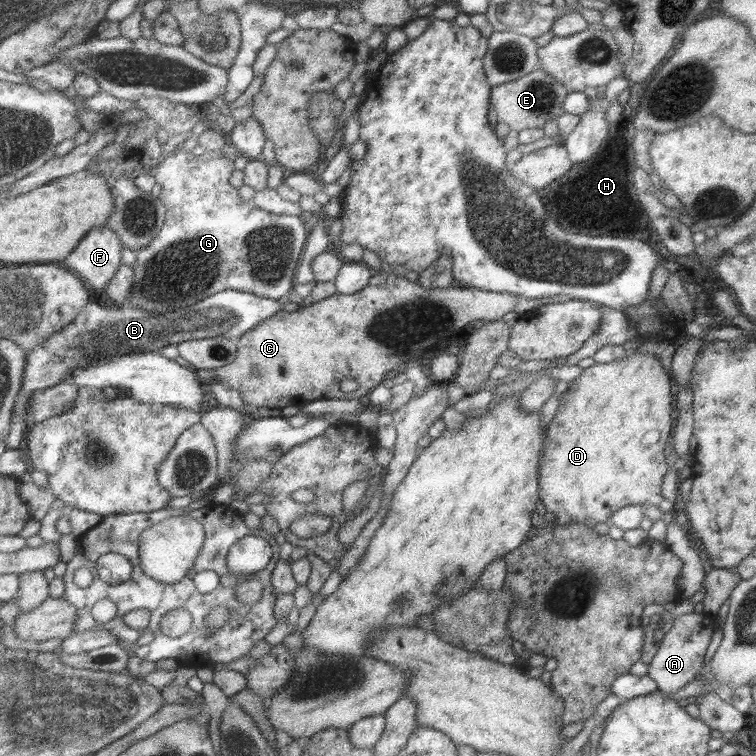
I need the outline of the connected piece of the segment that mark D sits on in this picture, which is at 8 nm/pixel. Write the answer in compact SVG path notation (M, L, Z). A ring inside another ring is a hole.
M631 352L623 359L613 360L608 363L594 363L593 365L584 368L579 376L569 383L569 387L565 390L558 399L558 408L555 412L554 418L544 432L544 446L542 446L540 462L538 463L538 498L543 502L545 510L552 512L556 519L554 524L569 525L569 523L581 523L587 527L593 528L598 522L609 523L609 515L615 513L619 508L630 505L638 504L653 505L659 508L661 512L674 512L675 507L671 501L661 496L660 486L661 479L668 469L665 462L663 450L669 434L671 434L671 424L674 419L671 418L671 381L673 377L670 372L667 372L659 363L654 355L650 353L634 353Z

